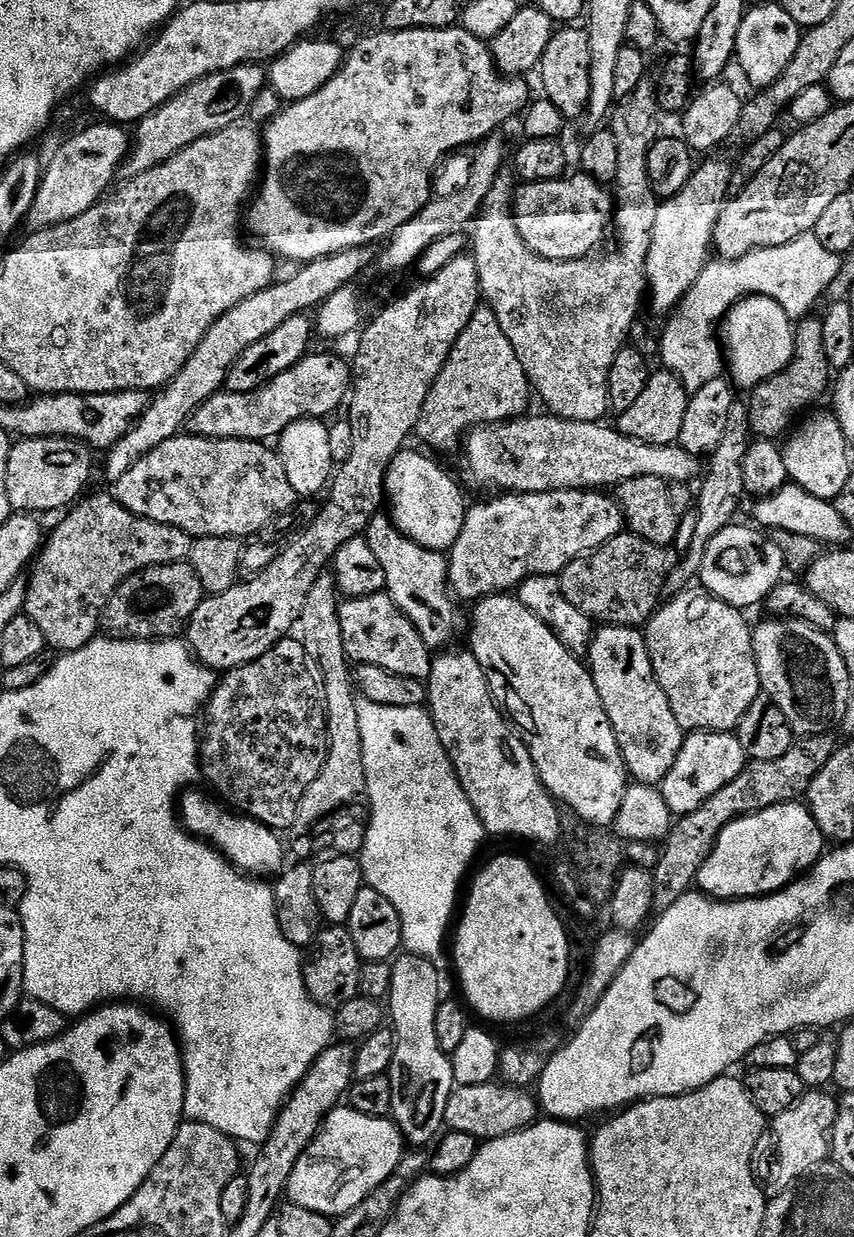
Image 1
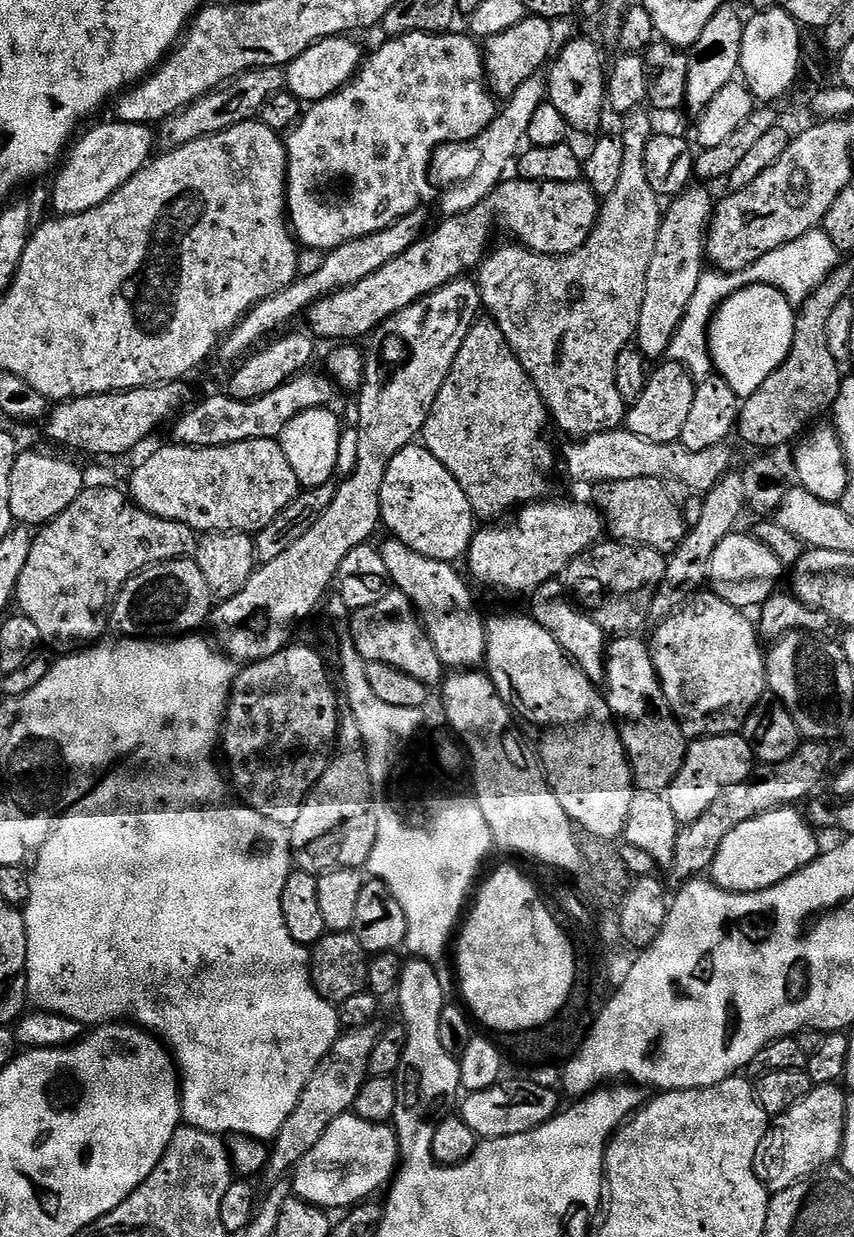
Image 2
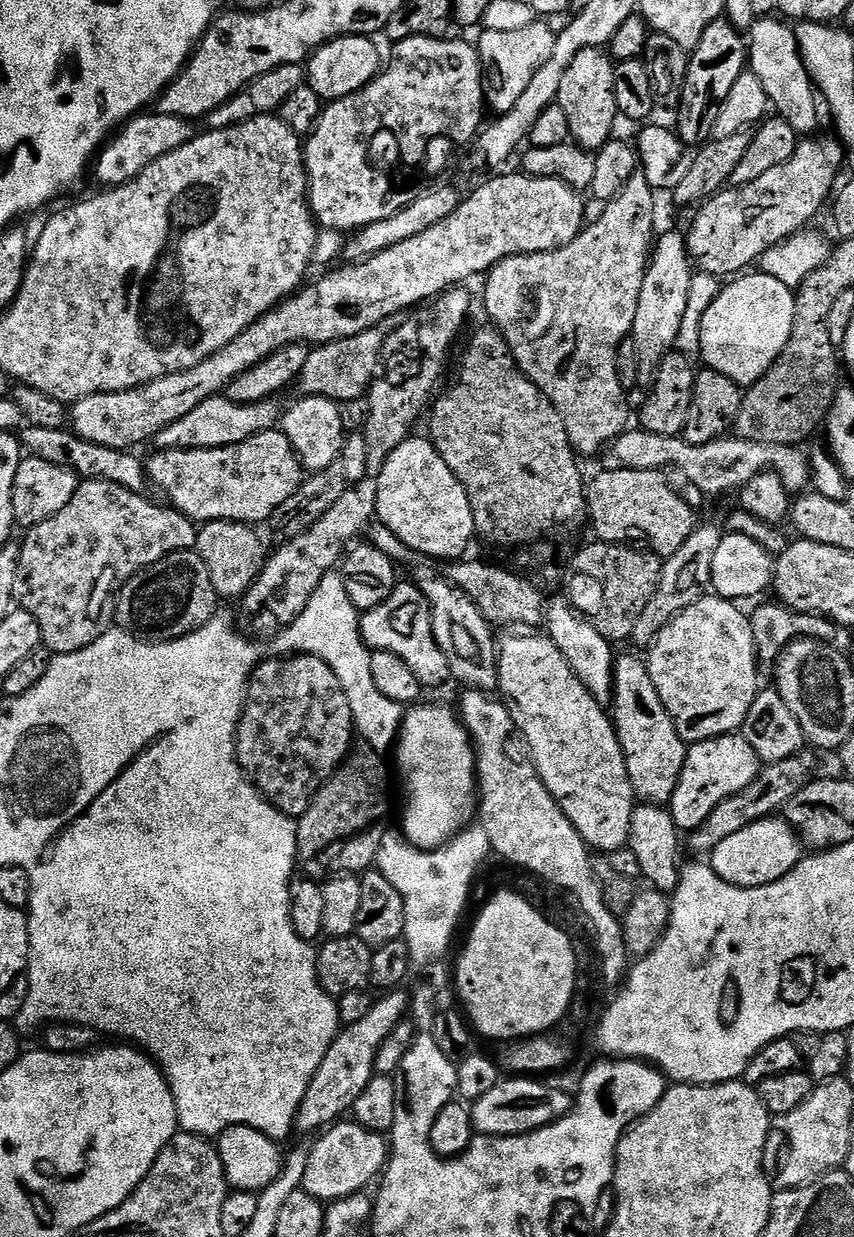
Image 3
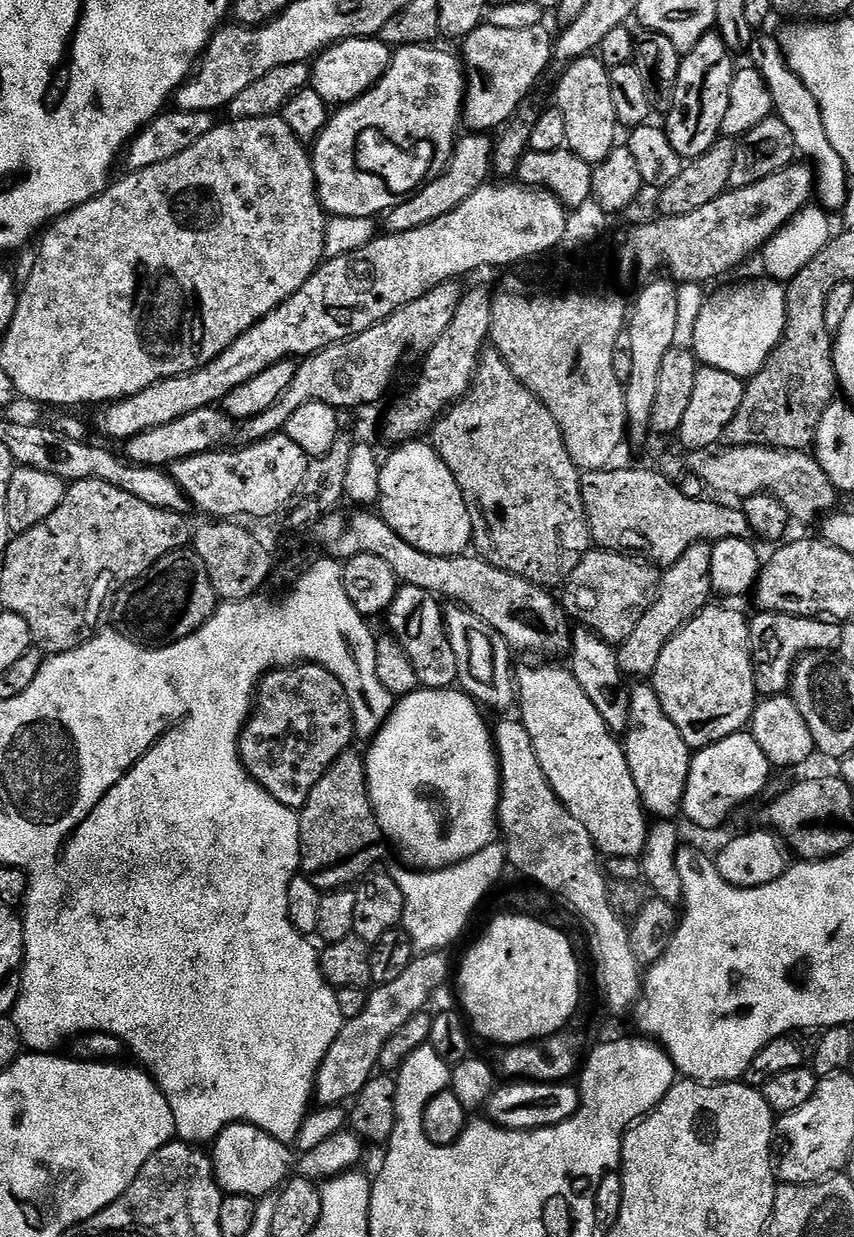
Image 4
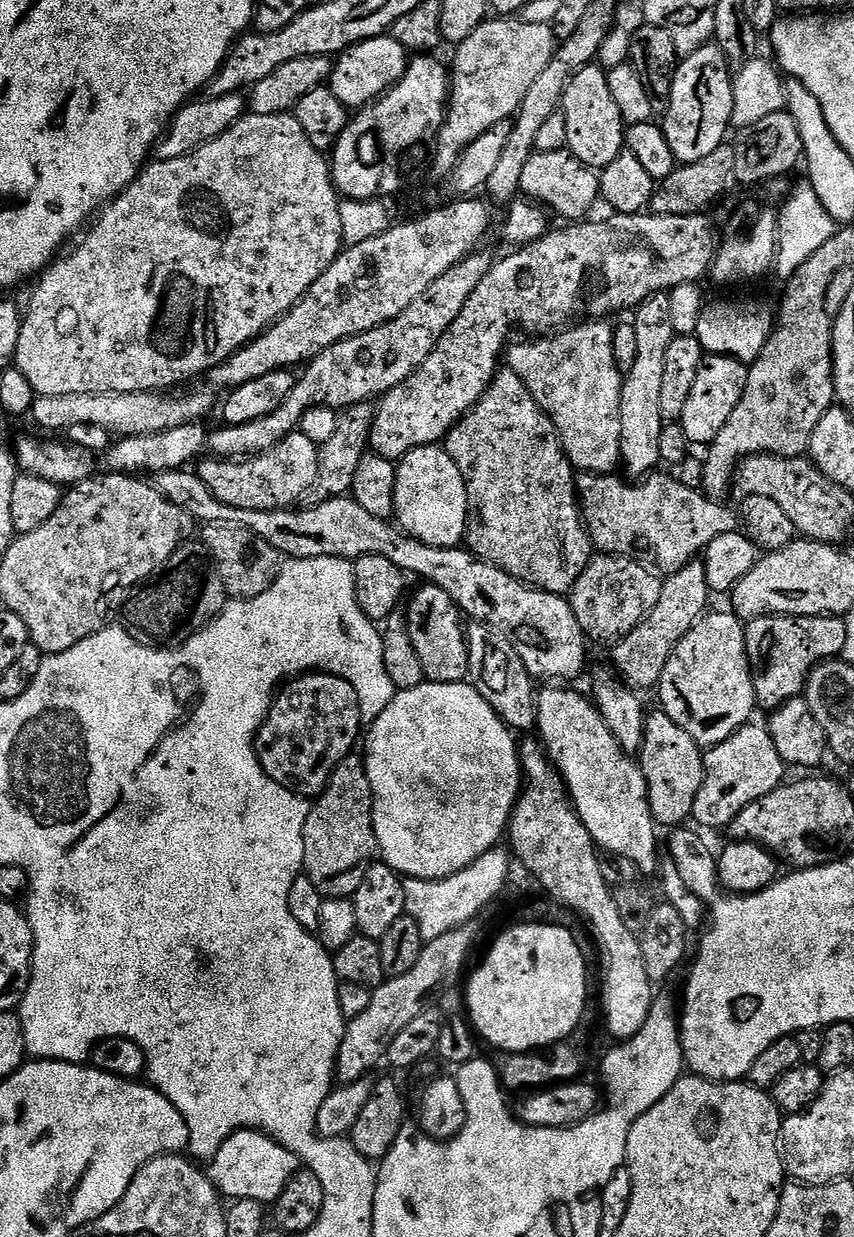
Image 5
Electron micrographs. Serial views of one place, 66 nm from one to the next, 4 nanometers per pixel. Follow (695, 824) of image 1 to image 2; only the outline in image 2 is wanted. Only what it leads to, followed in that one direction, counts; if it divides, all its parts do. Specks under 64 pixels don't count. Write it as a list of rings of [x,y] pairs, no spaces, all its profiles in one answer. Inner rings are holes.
[[[819,740],[802,742],[798,746],[798,750],[794,750],[794,754],[790,754],[790,758],[786,758],[786,762],[757,767],[752,775],[746,777],[742,782],[738,782],[738,786],[729,786],[727,790],[722,790],[721,796],[707,808],[706,814],[702,814],[702,818],[697,818],[696,821],[681,827],[678,834],[678,846],[674,846],[674,862],[670,869],[670,875],[674,879],[680,880],[679,882],[697,879],[701,874],[707,873],[711,869],[714,858],[718,854],[718,846],[722,846],[722,842],[726,842],[726,834],[738,830],[738,826],[742,826],[742,822],[750,822],[776,808],[799,805],[799,800],[806,799],[823,782],[824,775],[826,775],[825,780],[829,775],[828,767],[832,764],[832,752],[828,748],[831,747]]]

